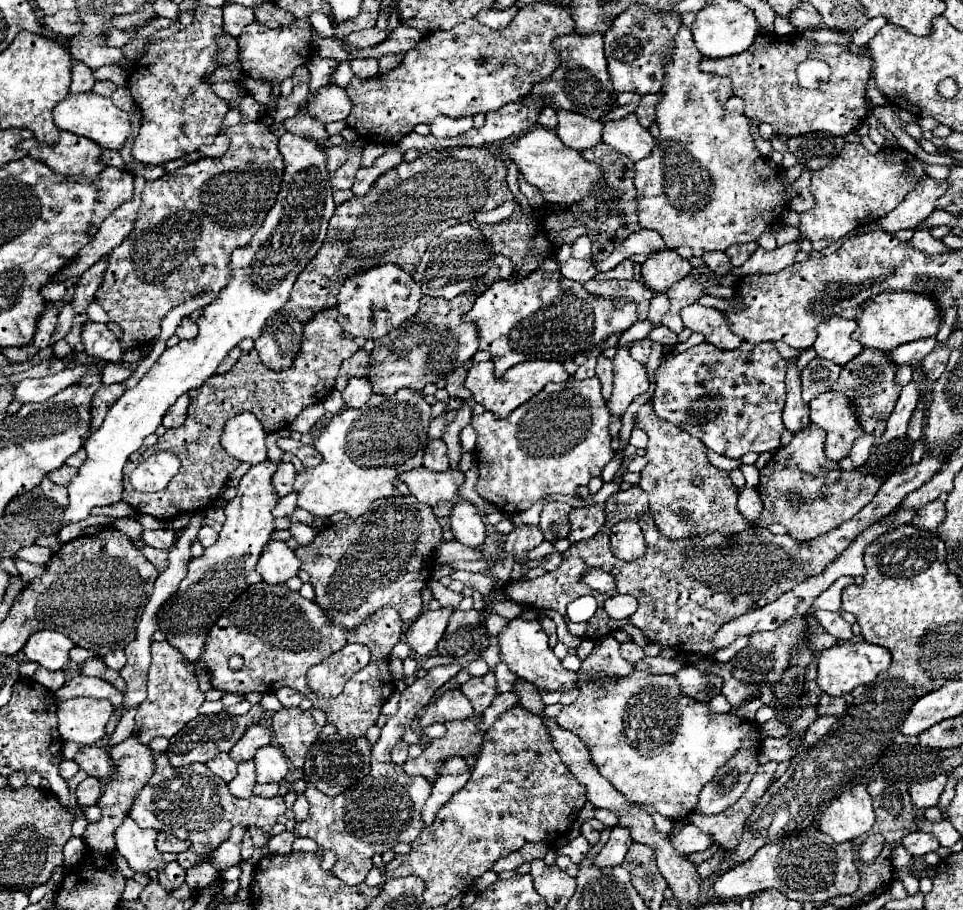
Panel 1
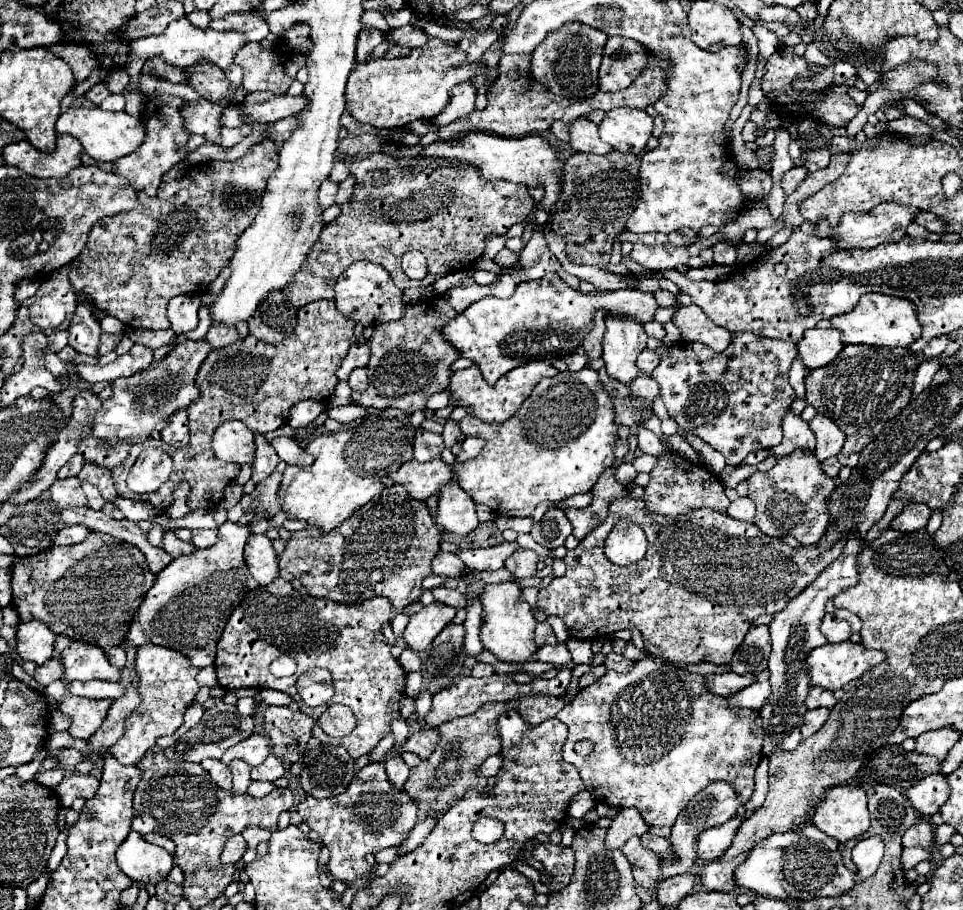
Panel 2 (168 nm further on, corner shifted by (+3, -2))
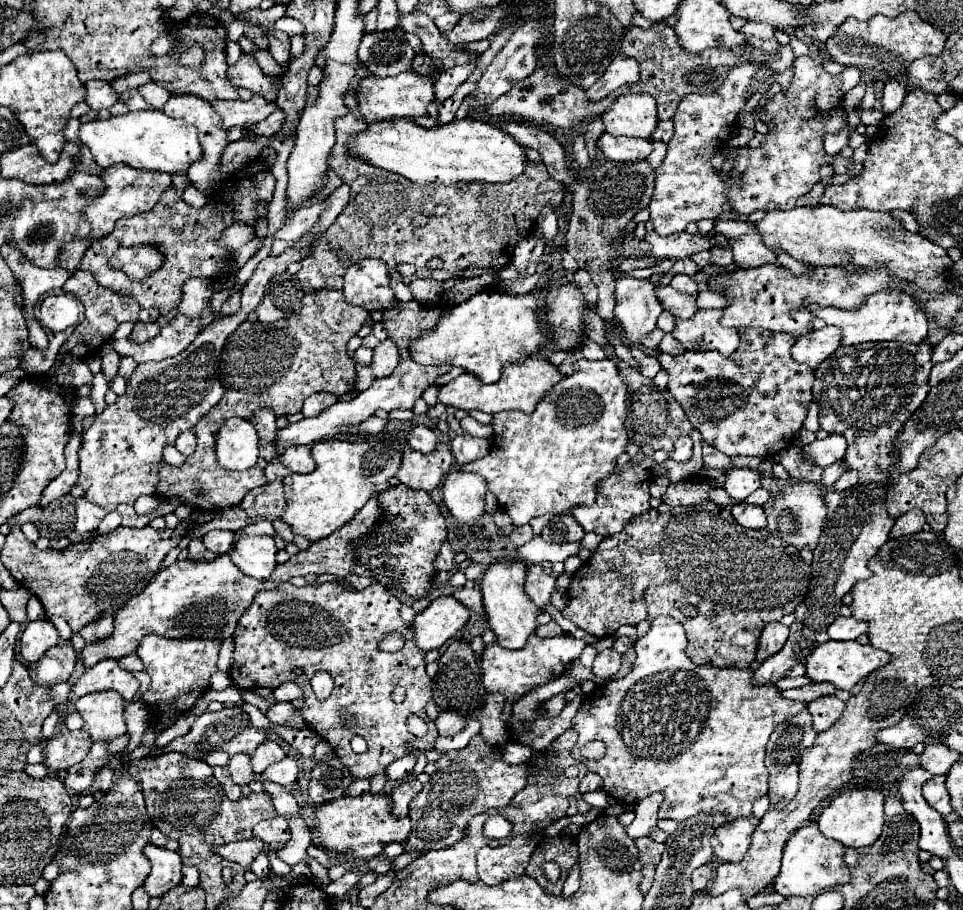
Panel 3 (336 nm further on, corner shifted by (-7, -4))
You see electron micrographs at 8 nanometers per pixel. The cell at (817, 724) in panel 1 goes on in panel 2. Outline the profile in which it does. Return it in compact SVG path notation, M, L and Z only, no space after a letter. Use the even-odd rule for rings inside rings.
M817 708L817 710L807 710L805 712L805 722L801 726L801 738L809 738L815 734L829 718L829 708Z

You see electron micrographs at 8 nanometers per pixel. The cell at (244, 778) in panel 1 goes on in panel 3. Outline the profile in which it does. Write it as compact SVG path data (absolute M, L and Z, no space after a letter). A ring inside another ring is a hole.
M235 754L229 758L227 770L231 774L231 778L239 784L239 786L247 786L251 780L255 780L255 774L251 770L249 764L249 756L247 754Z

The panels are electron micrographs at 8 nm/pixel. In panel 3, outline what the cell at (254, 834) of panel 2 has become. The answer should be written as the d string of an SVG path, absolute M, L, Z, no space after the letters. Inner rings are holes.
M275 816L271 820L263 820L259 822L255 828L253 828L253 836L255 838L261 838L269 850L281 850L291 834L289 834L289 826L287 826L287 820L283 816Z

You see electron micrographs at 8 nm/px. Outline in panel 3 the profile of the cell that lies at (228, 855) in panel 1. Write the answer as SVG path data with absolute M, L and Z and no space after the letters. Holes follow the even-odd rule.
M249 838L249 840L239 840L239 842L231 842L231 844L223 844L213 848L213 854L219 854L225 860L237 862L241 864L245 870L251 868L251 862L263 852L263 842L259 842L257 838Z

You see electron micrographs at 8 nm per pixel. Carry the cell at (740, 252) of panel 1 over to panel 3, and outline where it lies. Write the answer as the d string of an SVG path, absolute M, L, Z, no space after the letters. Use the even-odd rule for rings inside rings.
M713 246L709 252L711 252L709 264L717 264L721 268L727 268L733 264L733 254L729 246Z

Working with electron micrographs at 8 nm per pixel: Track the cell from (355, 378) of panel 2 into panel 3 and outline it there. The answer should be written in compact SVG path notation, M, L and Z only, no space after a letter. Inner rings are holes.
M385 338L383 342L379 342L379 346L373 348L371 370L375 378L391 374L397 368L397 364L399 364L399 348L391 338Z

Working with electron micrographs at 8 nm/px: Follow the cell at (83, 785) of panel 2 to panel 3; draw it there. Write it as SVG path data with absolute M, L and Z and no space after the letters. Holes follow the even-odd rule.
M105 765L103 768L101 768L101 770L99 770L99 773L97 774L97 782L95 782L95 788L97 788L97 790L101 790L101 792L109 790L109 786L111 788L114 783L115 776L115 769L109 765Z

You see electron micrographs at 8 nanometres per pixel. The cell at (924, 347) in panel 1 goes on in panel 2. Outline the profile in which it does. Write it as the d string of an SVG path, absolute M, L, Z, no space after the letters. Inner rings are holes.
M935 336L935 338L929 340L929 344L925 346L923 354L925 354L927 358L937 358L937 356L945 350L945 346L947 346L947 336Z

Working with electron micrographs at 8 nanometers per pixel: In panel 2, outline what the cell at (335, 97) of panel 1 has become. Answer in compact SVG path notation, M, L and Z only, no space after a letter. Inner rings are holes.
M253 92L253 94L247 94L247 98L243 100L243 106L249 122L273 124L289 116L299 116L309 106L309 98L305 94L277 96L271 92Z

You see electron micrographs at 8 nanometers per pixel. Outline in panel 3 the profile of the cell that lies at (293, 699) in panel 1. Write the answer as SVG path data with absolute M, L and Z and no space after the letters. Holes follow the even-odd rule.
M295 682L281 684L279 688L273 690L273 698L275 698L277 702L291 702L291 700L301 698L301 696L303 696L303 690L301 690L301 686L295 684Z

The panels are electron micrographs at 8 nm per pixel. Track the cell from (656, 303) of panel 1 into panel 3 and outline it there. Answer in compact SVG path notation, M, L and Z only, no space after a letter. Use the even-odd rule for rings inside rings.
M677 274L677 276L671 280L671 286L673 286L675 290L687 292L687 294L695 294L695 292L699 290L697 282L695 282L691 276L687 276L687 274Z

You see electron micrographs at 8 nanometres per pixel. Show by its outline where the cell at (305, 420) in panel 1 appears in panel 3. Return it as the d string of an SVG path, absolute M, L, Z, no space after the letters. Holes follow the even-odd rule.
M311 394L305 402L303 402L303 416L319 416L323 410L331 408L335 402L339 402L339 396L335 394Z

